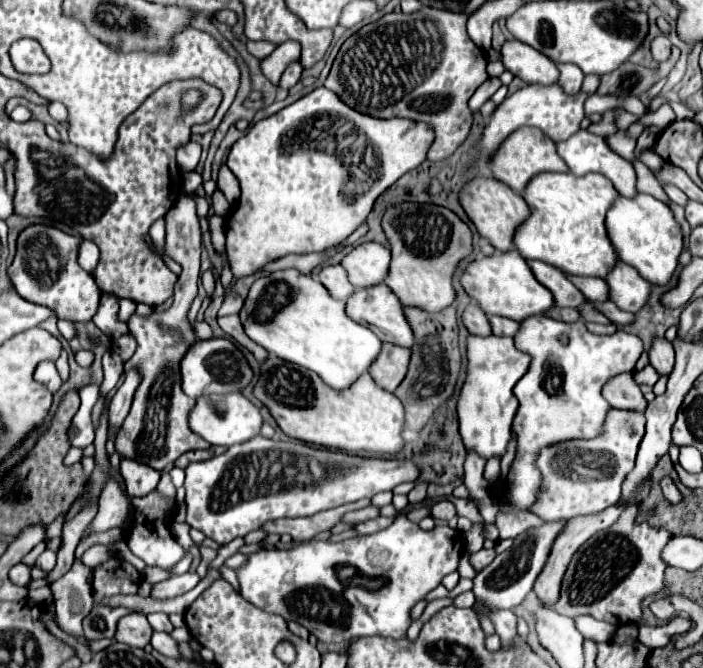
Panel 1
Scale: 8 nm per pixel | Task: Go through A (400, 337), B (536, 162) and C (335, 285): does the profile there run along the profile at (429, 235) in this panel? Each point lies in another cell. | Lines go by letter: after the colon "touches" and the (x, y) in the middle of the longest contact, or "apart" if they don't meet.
A: touches (393, 293)
B: apart
C: apart

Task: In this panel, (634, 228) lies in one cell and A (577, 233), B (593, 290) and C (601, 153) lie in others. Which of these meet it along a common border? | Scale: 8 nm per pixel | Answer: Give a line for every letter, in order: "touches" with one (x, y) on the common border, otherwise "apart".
A: touches (606, 229)
B: apart
C: touches (627, 196)

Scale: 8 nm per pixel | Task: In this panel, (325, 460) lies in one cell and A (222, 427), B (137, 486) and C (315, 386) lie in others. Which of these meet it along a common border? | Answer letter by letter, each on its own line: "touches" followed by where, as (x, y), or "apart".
A: touches (244, 441)
B: apart
C: touches (376, 455)

